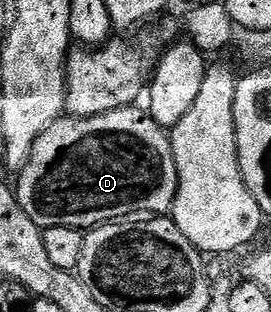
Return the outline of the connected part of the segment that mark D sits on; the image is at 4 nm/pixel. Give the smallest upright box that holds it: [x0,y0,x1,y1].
[16,105,178,229]

